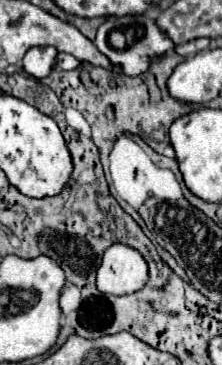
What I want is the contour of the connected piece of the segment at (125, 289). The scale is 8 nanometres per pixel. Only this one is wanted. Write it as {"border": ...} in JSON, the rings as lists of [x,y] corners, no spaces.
{"border":[[[114,243],[110,245],[104,255],[102,263],[96,273],[96,285],[102,287],[102,293],[108,293],[110,287],[116,287],[122,293],[136,293],[148,283],[148,263],[144,257],[124,245],[124,243]]]}

